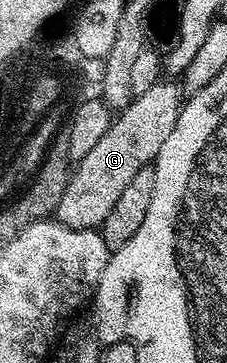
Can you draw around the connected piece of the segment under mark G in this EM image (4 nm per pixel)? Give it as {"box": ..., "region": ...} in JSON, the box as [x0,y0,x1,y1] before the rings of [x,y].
{"box":[54,80,185,230],"region":[[[160,80],[145,92],[134,95],[131,103],[114,115],[109,132],[90,150],[80,162],[74,163],[68,186],[61,202],[57,204],[54,217],[69,228],[93,230],[102,227],[105,216],[117,199],[125,184],[141,172],[141,168],[152,165],[161,152],[161,144],[169,137],[169,132],[179,119],[179,111],[185,101],[181,86],[175,80]]]}

